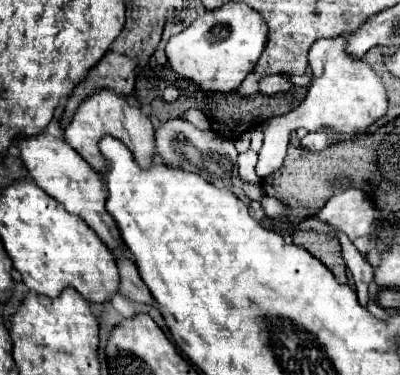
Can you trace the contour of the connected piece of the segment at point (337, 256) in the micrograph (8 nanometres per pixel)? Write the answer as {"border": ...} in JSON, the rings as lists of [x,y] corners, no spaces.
{"border":[[[298,230],[294,236],[294,244],[306,248],[310,254],[314,254],[334,276],[340,284],[346,284],[346,264],[342,260],[340,252],[340,242],[334,232],[322,234],[322,232],[312,232],[312,230]]]}

